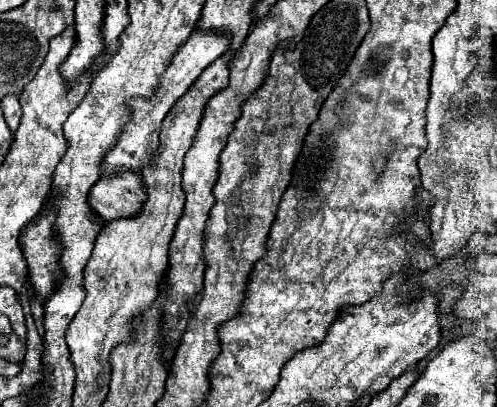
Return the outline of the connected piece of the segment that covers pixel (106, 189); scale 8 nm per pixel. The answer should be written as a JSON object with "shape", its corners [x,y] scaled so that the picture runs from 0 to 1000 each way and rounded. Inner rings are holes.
{"shape":[[[243,418],[231,432],[203,428],[191,457],[179,467],[175,501],[183,516],[191,516],[215,545],[268,531],[292,496],[284,442],[268,428],[272,423],[260,418]]]}

